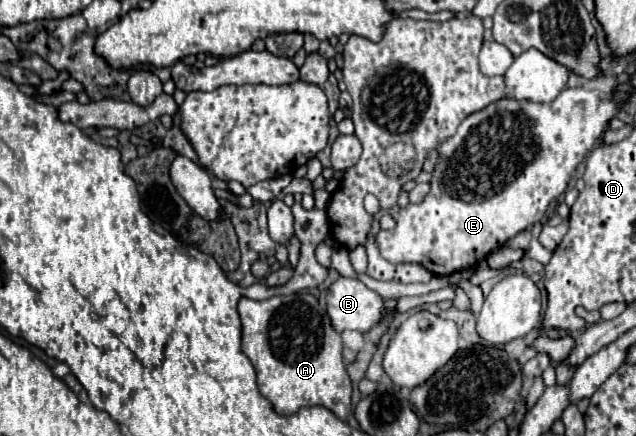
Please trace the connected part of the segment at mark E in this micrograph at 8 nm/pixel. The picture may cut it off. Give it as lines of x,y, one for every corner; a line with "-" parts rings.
566,88
550,104
500,98
470,114
456,134
438,146
440,158
430,182
430,194
420,204
400,208
394,216
396,228
380,230
376,242
382,258
392,264
418,262
434,276
450,276
464,268
474,268
482,258
500,248
502,242
534,226
544,216
550,202
564,194
572,172
594,148
616,112
618,106
614,106
612,94

